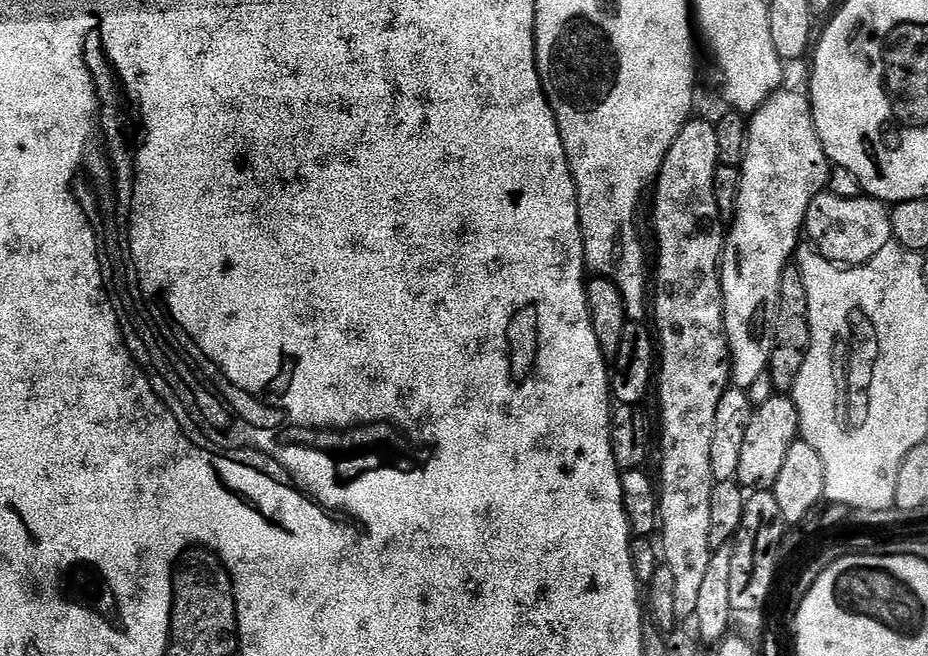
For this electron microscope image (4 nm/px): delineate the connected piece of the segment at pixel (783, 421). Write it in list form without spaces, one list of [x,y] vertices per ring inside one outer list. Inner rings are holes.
[[[777,394],[770,398],[770,402],[762,402],[762,406],[753,408],[745,428],[735,479],[748,490],[775,489],[786,453],[799,436],[800,415],[791,395]]]

